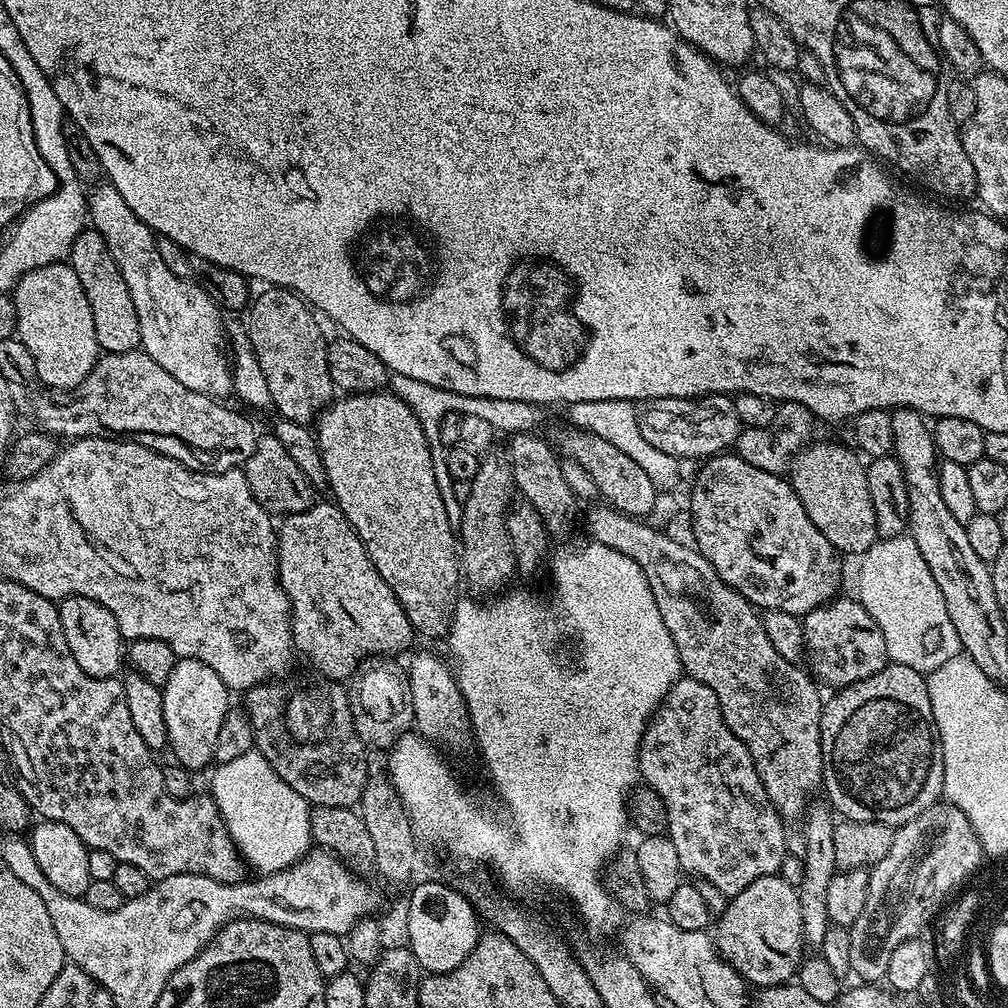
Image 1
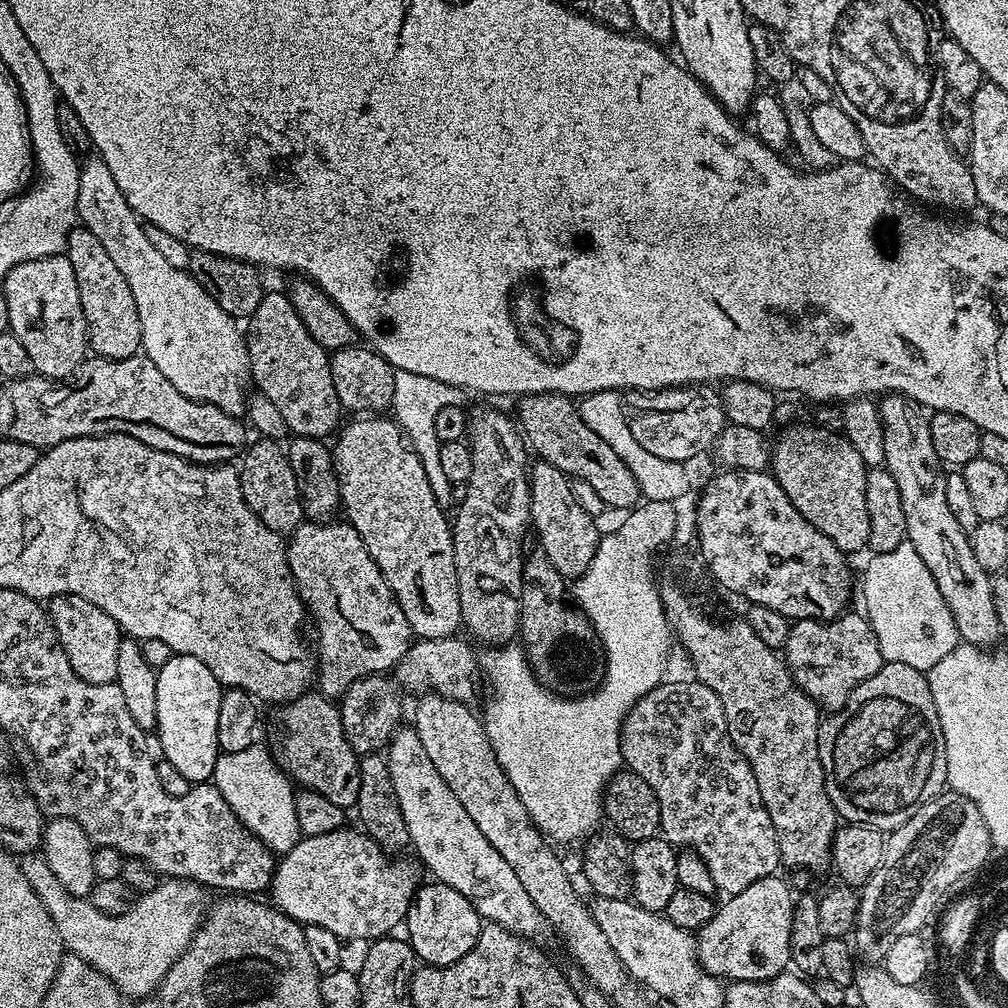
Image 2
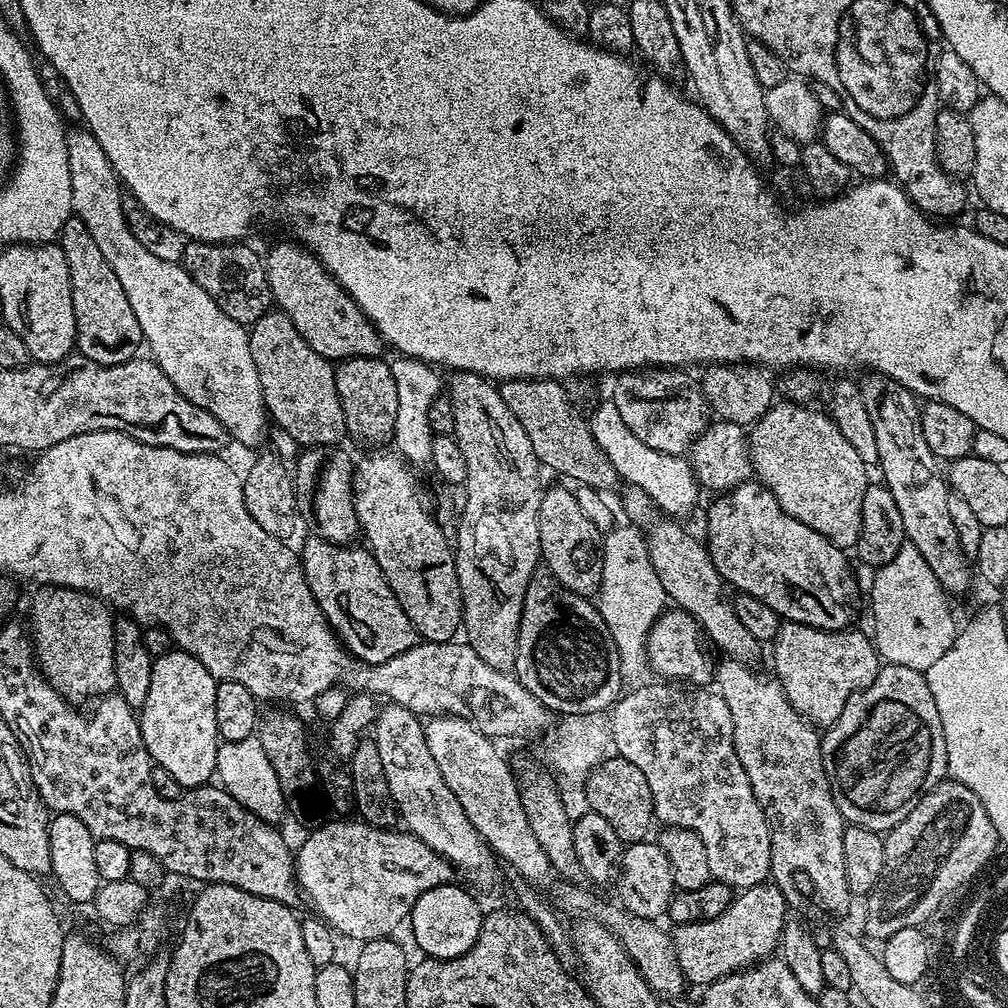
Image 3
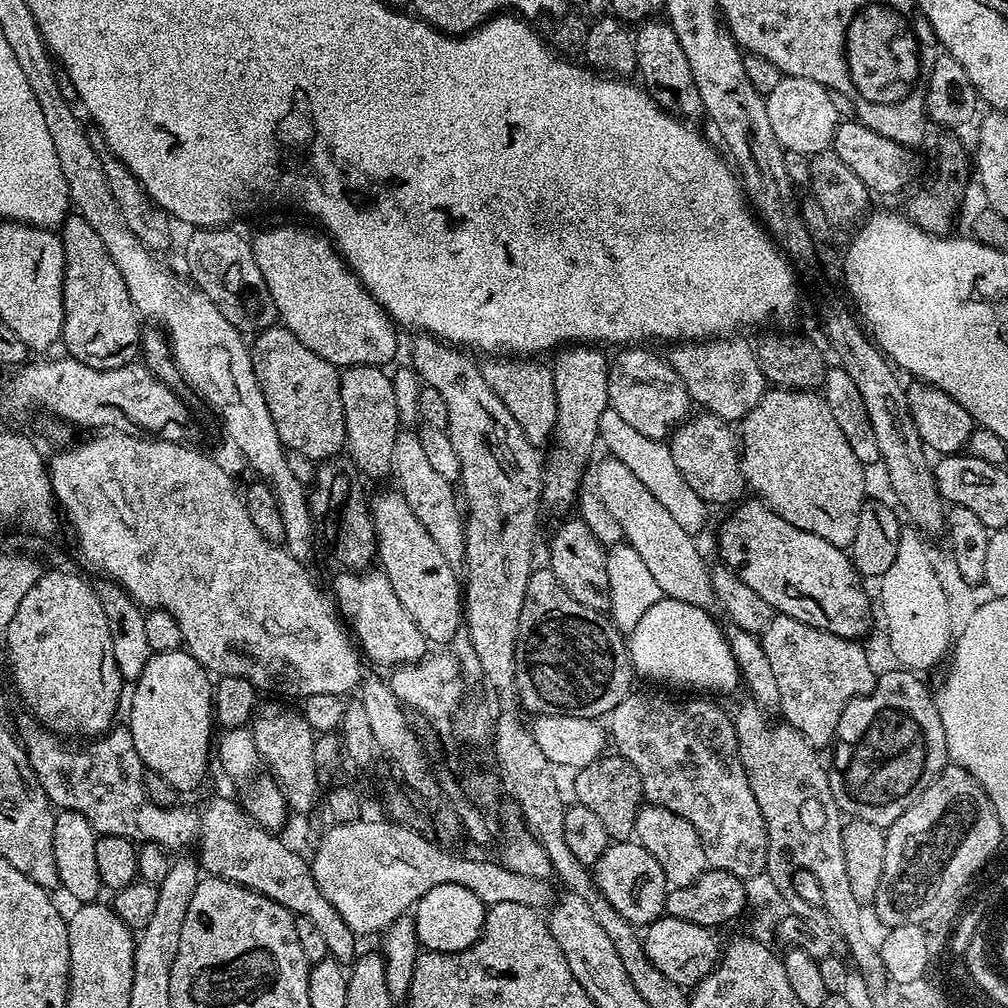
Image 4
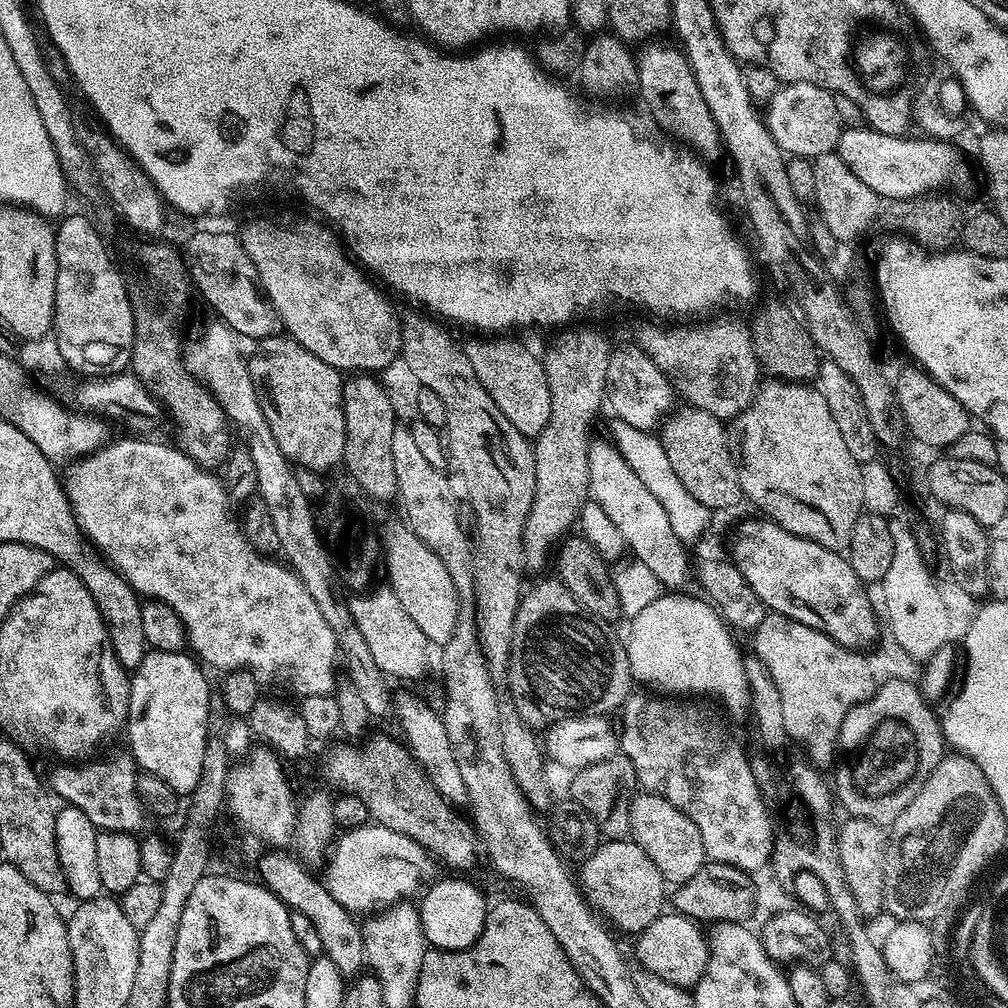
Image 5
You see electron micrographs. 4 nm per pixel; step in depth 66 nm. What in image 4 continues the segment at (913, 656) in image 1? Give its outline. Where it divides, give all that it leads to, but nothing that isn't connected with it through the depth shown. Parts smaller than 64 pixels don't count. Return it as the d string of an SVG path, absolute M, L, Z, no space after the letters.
M911 526L901 527L900 541L898 542L897 558L894 559L894 564L890 566L890 570L886 570L884 576L879 577L878 584L880 584L880 604L878 600L878 608L884 611L884 624L889 628L888 630L888 644L892 647L892 652L901 660L903 667L908 670L921 670L920 668L932 668L940 659L945 659L946 653L949 651L950 645L954 640L954 628L952 632L952 608L948 605L948 596L944 593L944 584L940 581L940 576L936 573L936 568L932 565L932 560L928 557L928 552L924 549L921 533Z

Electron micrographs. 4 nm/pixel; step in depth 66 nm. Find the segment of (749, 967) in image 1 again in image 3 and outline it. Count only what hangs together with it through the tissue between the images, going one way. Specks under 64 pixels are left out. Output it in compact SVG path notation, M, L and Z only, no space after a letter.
M765 882L743 889L718 918L679 925L671 933L671 940L685 981L689 985L707 986L731 972L769 959L777 951L789 912L782 891L777 885Z

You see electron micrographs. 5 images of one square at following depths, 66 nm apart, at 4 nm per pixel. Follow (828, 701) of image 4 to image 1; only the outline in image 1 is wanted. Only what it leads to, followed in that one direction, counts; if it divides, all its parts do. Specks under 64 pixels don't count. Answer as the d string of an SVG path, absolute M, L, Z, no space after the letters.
M859 599L829 600L823 608L816 608L803 617L802 623L806 660L807 663L812 663L811 671L821 685L829 684L832 690L848 688L854 682L862 682L878 674L878 670L882 670L890 663L886 638L882 638L878 622L870 618L870 614L860 604Z

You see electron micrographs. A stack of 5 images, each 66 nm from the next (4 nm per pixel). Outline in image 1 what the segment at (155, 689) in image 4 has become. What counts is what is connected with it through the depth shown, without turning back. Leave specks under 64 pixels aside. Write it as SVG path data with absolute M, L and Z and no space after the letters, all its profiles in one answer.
M177 659L170 678L162 686L162 710L166 714L168 748L176 755L175 763L189 770L204 768L213 763L214 742L230 707L230 689L201 660Z

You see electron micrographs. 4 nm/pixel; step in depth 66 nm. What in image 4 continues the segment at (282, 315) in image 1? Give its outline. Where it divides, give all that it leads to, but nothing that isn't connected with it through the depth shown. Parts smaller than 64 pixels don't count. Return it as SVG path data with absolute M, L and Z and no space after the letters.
M273 326L259 333L251 341L252 365L256 371L256 380L260 384L262 394L266 398L266 406L270 410L270 418L274 418L274 430L278 430L278 438L285 449L292 449L313 462L323 462L341 455L345 447L344 411L340 397L340 372L330 362L318 358L314 350L302 346L298 338L288 328Z

